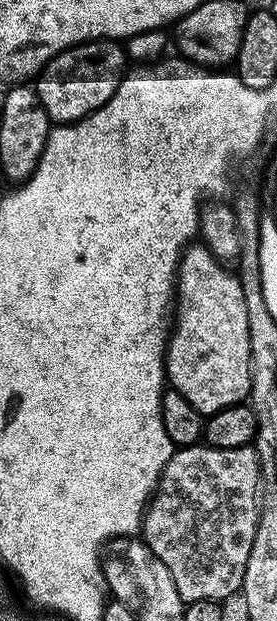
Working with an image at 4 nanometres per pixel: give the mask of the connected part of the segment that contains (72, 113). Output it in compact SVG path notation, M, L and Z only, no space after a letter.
M113 39L86 41L83 45L73 45L58 57L52 57L35 81L37 94L50 122L82 121L84 117L103 107L103 103L107 103L111 95L115 95L121 78L126 76L125 61L127 62L126 50Z

